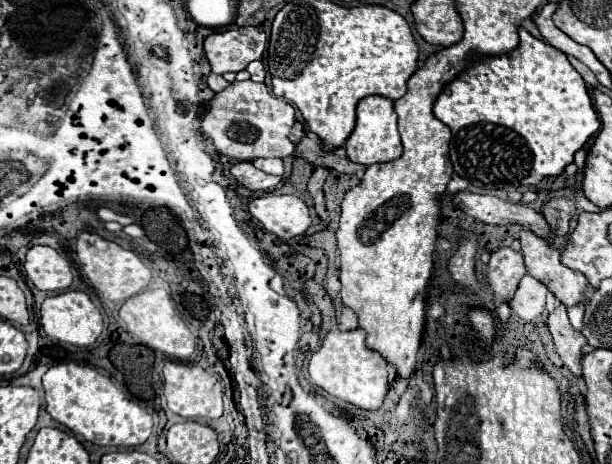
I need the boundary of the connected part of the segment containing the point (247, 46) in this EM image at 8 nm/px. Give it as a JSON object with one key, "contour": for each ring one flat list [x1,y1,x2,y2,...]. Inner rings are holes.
{"contour":[[237,27,211,33,205,39,205,53,213,73,241,71,251,61,261,59,267,37,259,27]]}

